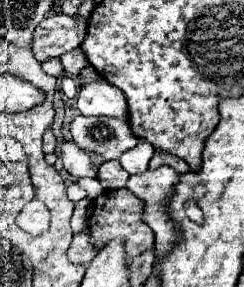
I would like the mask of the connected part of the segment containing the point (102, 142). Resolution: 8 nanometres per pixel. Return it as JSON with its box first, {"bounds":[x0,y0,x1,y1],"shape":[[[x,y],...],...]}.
{"bounds":[69,116,137,160],"shape":[[[77,116],[69,130],[73,142],[81,150],[101,156],[103,160],[113,160],[137,144],[137,138],[133,136],[125,118]]]}

